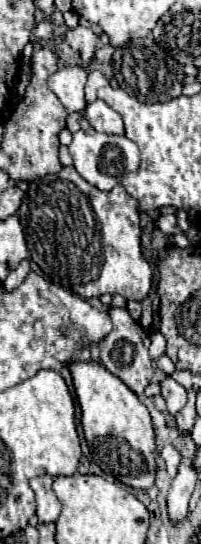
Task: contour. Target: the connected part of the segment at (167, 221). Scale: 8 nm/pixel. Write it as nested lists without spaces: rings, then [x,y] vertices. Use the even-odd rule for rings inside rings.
[[[161,215],[161,217],[157,219],[157,227],[159,227],[165,235],[179,233],[179,229],[177,229],[177,217],[175,217],[175,215]]]

